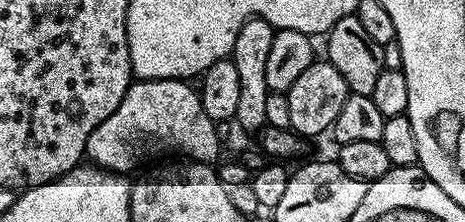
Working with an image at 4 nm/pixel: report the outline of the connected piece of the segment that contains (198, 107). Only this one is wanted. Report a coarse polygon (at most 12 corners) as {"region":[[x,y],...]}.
{"region":[[183,79],[134,82],[86,156],[140,159],[212,164],[218,124]]}

